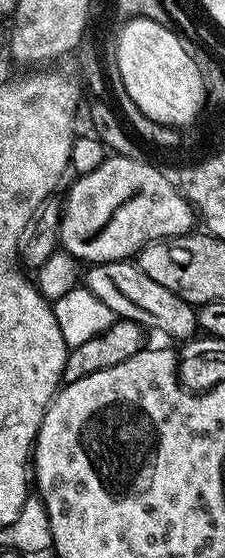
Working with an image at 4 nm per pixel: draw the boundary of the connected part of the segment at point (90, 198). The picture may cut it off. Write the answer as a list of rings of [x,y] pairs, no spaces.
[[[109,156],[103,164],[99,164],[99,168],[95,168],[95,172],[87,172],[72,179],[74,182],[70,184],[69,191],[63,194],[59,246],[78,263],[129,260],[149,242],[160,238],[177,238],[180,234],[188,234],[194,229],[194,208],[175,185],[174,179],[172,182],[171,179],[165,178],[159,167],[152,166],[143,159],[141,156]]]

